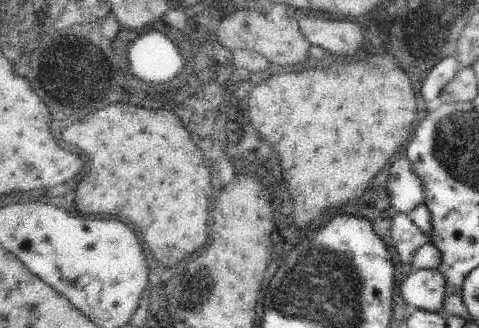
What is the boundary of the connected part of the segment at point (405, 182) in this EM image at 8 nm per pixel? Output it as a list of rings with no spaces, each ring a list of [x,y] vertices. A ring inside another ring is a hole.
[[[398,158],[396,162],[390,162],[386,192],[390,206],[396,208],[398,214],[408,214],[424,202],[422,182],[412,172],[410,162],[406,158]]]

